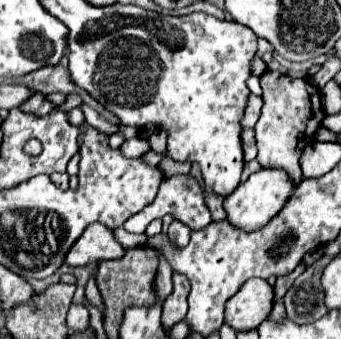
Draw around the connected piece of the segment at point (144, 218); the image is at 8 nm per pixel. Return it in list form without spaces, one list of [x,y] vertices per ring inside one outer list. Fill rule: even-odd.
[[[175,176],[175,178],[165,178],[159,186],[159,192],[155,196],[155,200],[151,204],[147,204],[141,212],[133,214],[125,224],[123,228],[127,232],[133,232],[133,234],[143,234],[145,228],[149,226],[151,220],[155,218],[163,218],[165,214],[173,214],[177,220],[181,220],[183,224],[187,224],[191,230],[197,230],[197,228],[203,228],[211,222],[211,214],[209,214],[209,208],[205,206],[205,192],[201,190],[201,186],[197,184],[195,178],[187,178],[187,176]]]

